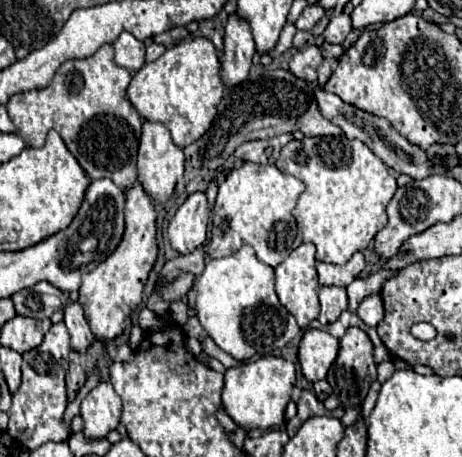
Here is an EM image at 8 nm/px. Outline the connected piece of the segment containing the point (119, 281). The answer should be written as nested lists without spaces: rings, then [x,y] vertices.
[[[138,180],[134,182],[132,188],[126,190],[124,218],[126,218],[126,230],[124,230],[124,238],[120,240],[120,246],[94,270],[84,274],[82,286],[80,286],[78,302],[84,308],[84,314],[94,338],[100,342],[112,340],[124,332],[126,320],[140,304],[144,284],[158,258],[156,208],[152,198],[146,194],[144,186]]]

